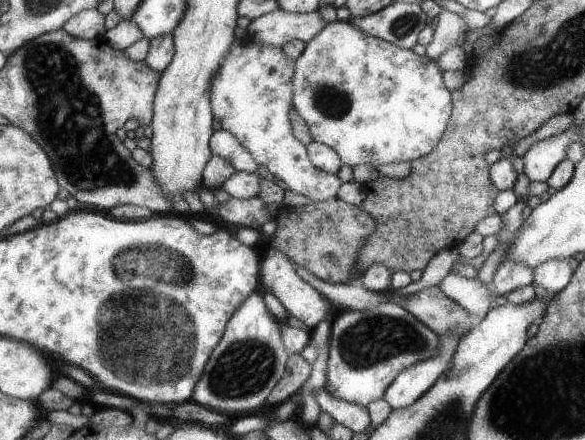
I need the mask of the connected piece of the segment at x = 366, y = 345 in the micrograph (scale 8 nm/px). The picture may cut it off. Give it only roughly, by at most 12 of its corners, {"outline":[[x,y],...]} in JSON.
{"outline":[[398,304],[340,310],[326,389],[369,407],[440,335]]}

